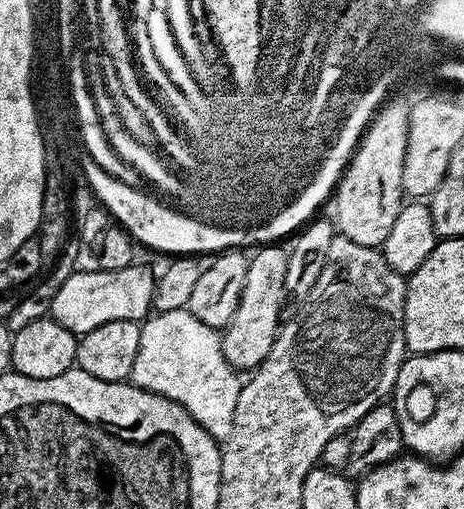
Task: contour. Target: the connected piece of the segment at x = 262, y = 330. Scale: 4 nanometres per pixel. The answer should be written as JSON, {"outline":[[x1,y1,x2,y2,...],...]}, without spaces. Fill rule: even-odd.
{"outline":[[270,245,265,250,258,249,253,252,255,255,250,259,250,268,246,274,240,303,232,321,221,332,224,357,236,369,261,367,264,357,268,357,274,339,279,333,280,320,283,318,282,302,288,299,286,290,288,254,278,247,281,246]]}

